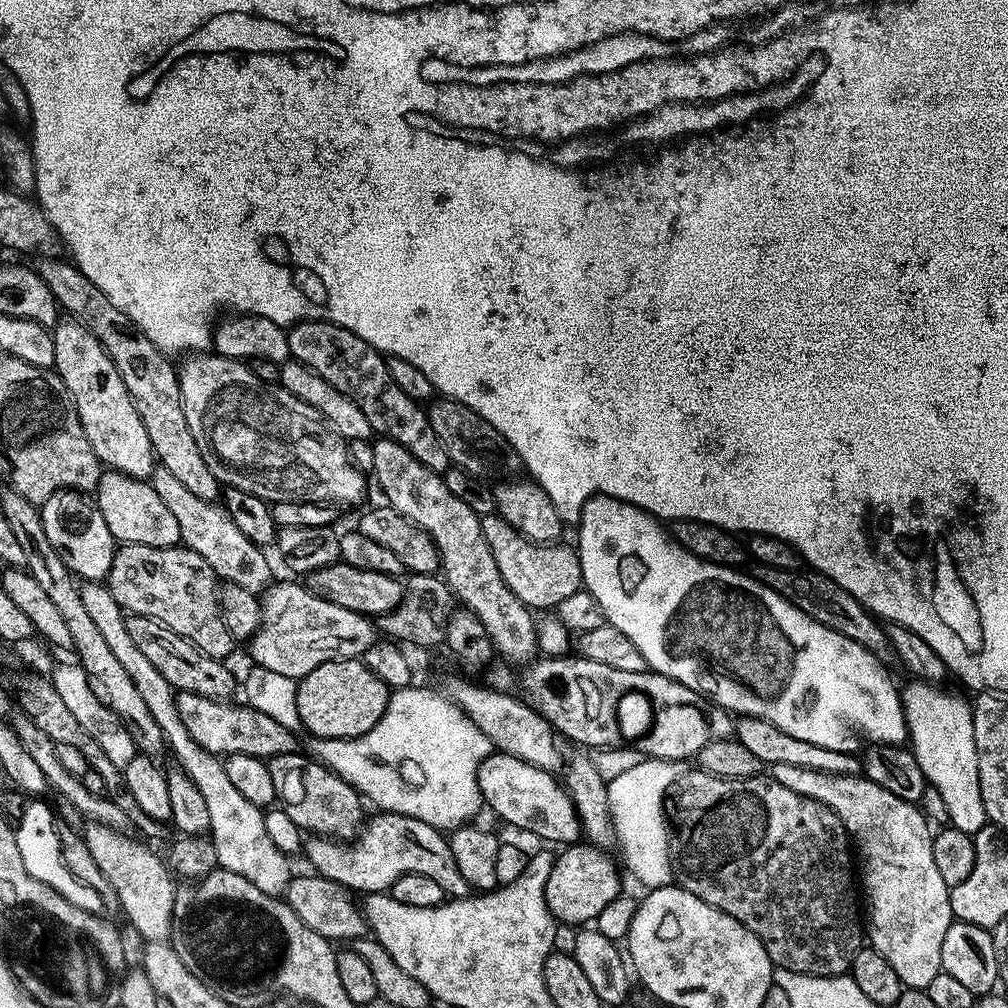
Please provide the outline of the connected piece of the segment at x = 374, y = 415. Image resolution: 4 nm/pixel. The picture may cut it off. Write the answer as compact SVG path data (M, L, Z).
M301 320L299 324L291 325L287 334L289 357L297 360L299 364L304 364L314 374L326 378L326 382L330 382L334 390L342 390L342 394L346 394L346 398L350 398L354 406L358 406L358 410L366 414L366 422L370 422L377 437L398 442L398 446L410 450L410 454L414 454L414 458L418 458L418 462L422 462L422 466L430 470L443 474L450 467L446 450L438 434L434 434L434 426L430 426L427 411L417 401L404 394L397 382L394 382L390 370L387 369L386 359L377 348L358 338L358 334L337 324L331 324L329 320Z

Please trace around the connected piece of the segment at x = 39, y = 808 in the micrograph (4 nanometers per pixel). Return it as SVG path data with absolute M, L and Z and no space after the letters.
M32 800L22 812L18 826L14 828L12 837L13 843L18 846L18 850L24 862L24 868L30 877L50 886L58 894L64 896L70 904L79 909L92 914L101 915L104 912L102 898L92 886L78 882L71 874L69 868L64 865L61 850L61 838L58 837L58 818L55 809L44 803L44 800Z

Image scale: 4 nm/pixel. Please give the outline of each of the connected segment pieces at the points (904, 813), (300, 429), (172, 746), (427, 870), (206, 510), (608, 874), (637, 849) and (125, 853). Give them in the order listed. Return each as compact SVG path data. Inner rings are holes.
M783 762L767 765L767 775L774 778L774 782L779 782L781 786L786 786L790 790L794 790L798 794L802 794L806 798L814 798L818 802L822 802L830 810L834 810L834 814L838 814L838 818L842 822L844 829L848 831L851 843L854 845L855 851L858 853L858 860L864 863L864 888L862 884L862 892L868 895L868 912L866 908L866 936L870 941L871 947L878 950L878 954L882 954L882 958L886 958L886 962L890 962L890 967L898 974L898 978L904 983L905 988L927 988L934 976L942 971L940 963L942 962L942 938L946 938L946 930L950 930L952 921L952 907L950 906L950 889L946 886L946 882L942 882L942 874L938 874L938 865L934 862L934 850L932 849L933 829L930 827L930 821L923 811L913 801L898 798L898 794L890 794L890 790L882 790L882 786L878 786L878 782L868 779L867 776L861 774L858 776L828 776L825 772L818 770L806 770L802 766L789 766Z
M192 354L187 357L188 360L178 368L180 378L180 393L182 394L182 406L186 414L186 426L190 426L190 434L194 434L194 442L198 442L198 450L202 458L206 458L206 466L216 475L216 479L221 485L238 490L248 491L252 495L267 502L277 500L308 500L311 504L322 504L331 502L333 505L356 504L364 496L364 476L358 469L352 465L352 460L348 457L345 441L337 436L335 431L306 402L302 402L294 394L290 394L286 389L281 388L279 383L265 382L259 380L251 367L247 363L239 360L231 360L225 356L215 354Z
M87 581L79 589L89 617L101 631L102 638L114 653L114 658L125 667L130 682L138 686L138 695L142 702L146 702L146 710L150 710L154 722L158 722L158 730L162 730L167 751L176 755L175 763L184 769L194 786L198 786L199 793L206 801L206 807L210 810L208 832L216 851L217 865L227 872L242 874L242 878L254 882L258 890L279 897L292 881L294 869L288 861L291 860L289 853L278 850L278 846L274 846L274 838L266 834L264 812L258 806L254 806L254 802L246 802L246 798L238 794L238 789L230 783L230 778L226 778L223 759L198 746L198 742L190 738L186 726L182 726L182 718L178 718L176 692L170 686L170 682L166 682L166 678L162 678L162 674L159 674L143 653L139 652L138 646L134 646L130 632L126 630L123 609L110 594L107 585L99 581Z
M377 811L375 815L373 820L371 817L361 827L356 839L351 842L330 840L326 836L305 839L302 852L312 863L311 871L356 894L388 892L402 874L426 874L426 878L434 878L434 882L442 886L445 897L473 895L474 890L466 878L462 878L458 862L454 862L454 854L441 829L397 812Z
M159 466L153 468L150 483L154 494L166 502L166 510L174 514L183 547L206 558L221 581L242 586L257 594L263 593L273 583L272 568L264 557L265 549L246 538L219 503L198 498L198 494L190 494L190 490L186 490L186 486L182 486L182 482L170 474L170 470Z
M589 842L569 844L552 862L550 878L546 878L544 897L553 920L564 924L584 926L595 922L603 908L622 894L620 872L605 849Z
M646 758L639 762L638 766L631 767L630 770L623 771L618 778L607 781L608 796L609 796L609 814L612 816L612 826L615 832L615 843L620 848L620 852L624 855L624 862L632 871L632 876L640 884L645 884L645 889L651 890L654 888L666 887L673 883L674 877L672 875L672 863L670 862L670 850L668 849L668 821L664 815L664 797L668 795L668 788L674 783L679 776L683 776L685 772L689 771L690 764L688 760L654 760Z
M85 823L82 835L86 842L86 847L90 849L90 855L94 857L94 862L98 862L98 870L106 874L106 882L114 886L114 891L118 894L118 902L122 902L123 919L128 919L132 923L132 928L141 936L141 941L168 940L172 934L172 910L174 898L178 891L177 881L168 870L165 857L160 856L152 848L147 848L143 839L135 840L132 836L127 836L127 831L119 828L111 828L105 824Z

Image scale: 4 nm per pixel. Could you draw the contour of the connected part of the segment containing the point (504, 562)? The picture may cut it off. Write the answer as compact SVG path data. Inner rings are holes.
M495 514L481 516L482 535L486 538L486 546L490 546L490 554L494 554L494 562L498 562L498 574L502 574L502 582L514 590L514 598L518 598L527 608L555 609L563 599L570 597L582 588L582 570L580 557L575 551L563 548L563 543L535 544L525 536L520 536L501 516Z

